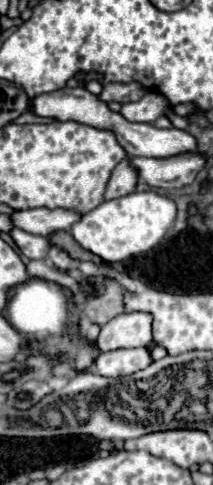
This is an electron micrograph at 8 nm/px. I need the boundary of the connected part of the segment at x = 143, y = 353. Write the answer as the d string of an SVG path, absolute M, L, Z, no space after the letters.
M146 347L116 349L96 357L96 371L104 377L126 377L152 365L152 355Z

